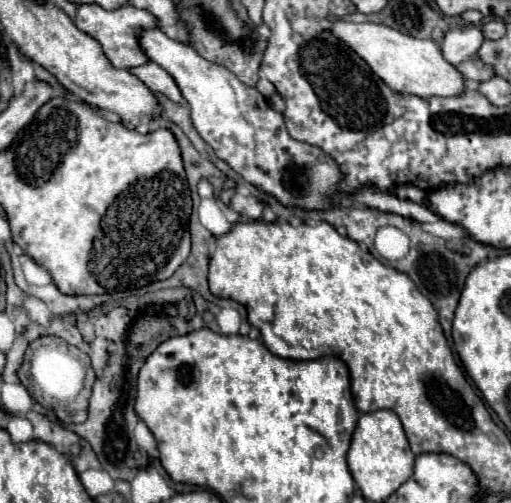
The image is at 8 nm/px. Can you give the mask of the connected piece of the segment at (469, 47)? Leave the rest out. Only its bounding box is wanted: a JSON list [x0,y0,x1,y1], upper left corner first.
[442,26,484,66]

